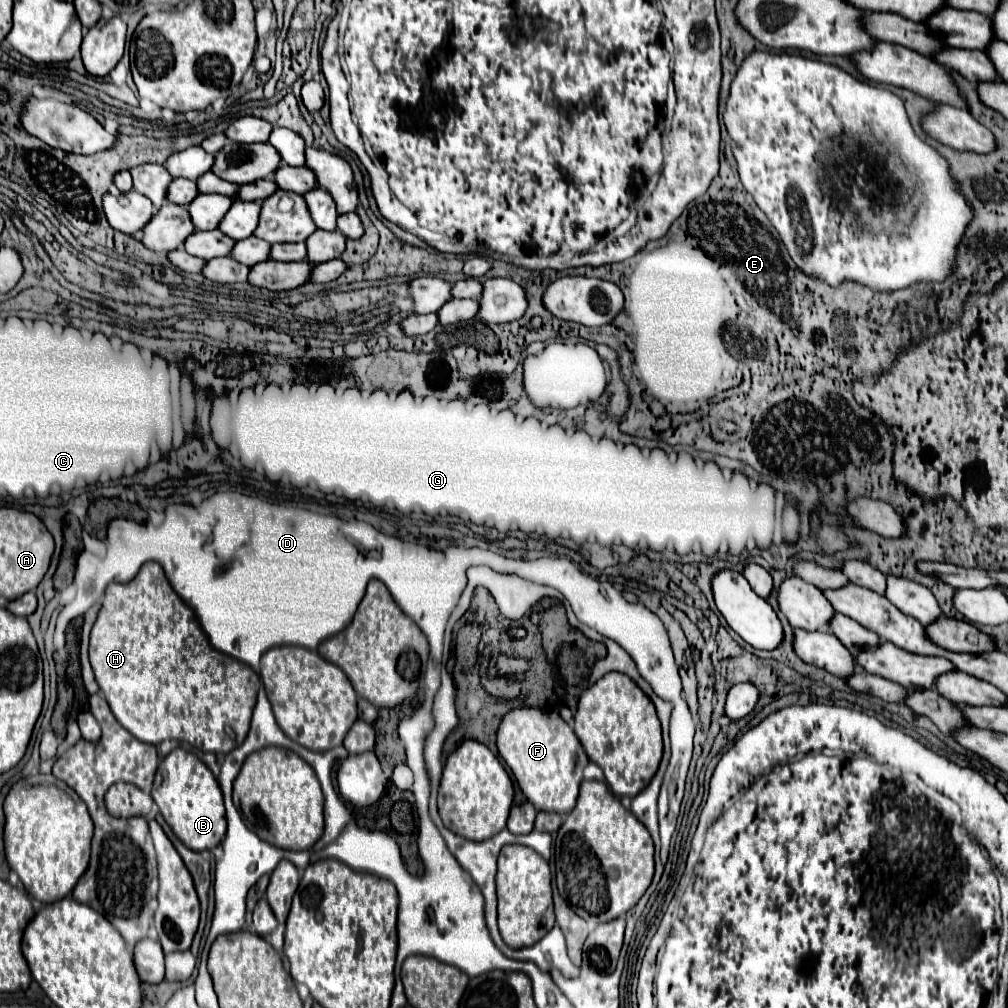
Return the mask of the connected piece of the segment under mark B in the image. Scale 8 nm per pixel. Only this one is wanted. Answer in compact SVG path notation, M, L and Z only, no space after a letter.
M183 748L171 750L167 754L155 774L153 802L159 806L165 822L173 828L175 836L191 850L209 850L221 842L225 836L225 808L221 788L213 776L213 772L191 752Z

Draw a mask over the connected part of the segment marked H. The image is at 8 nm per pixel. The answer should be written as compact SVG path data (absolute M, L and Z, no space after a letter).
M147 562L141 566L139 574L127 582L127 584L109 584L107 590L105 590L105 598L103 598L103 604L101 604L101 610L97 614L97 620L91 628L91 640L89 640L89 662L91 662L91 668L93 668L93 674L95 674L95 680L105 696L105 700L109 702L109 708L111 712L115 714L117 722L129 730L137 740L141 742L147 742L147 744L161 744L163 740L179 740L179 742L187 742L191 746L195 746L197 750L201 752L213 752L213 754L229 754L233 748L237 748L247 732L249 732L249 722L251 722L251 712L253 712L253 706L255 706L255 698L257 698L257 692L259 692L259 686L261 686L261 680L259 676L243 662L227 656L227 654L221 654L217 650L211 648L205 632L201 630L193 610L183 602L179 600L179 596L173 592L173 588L169 586L165 574L163 574L163 568L157 564L157 562Z

